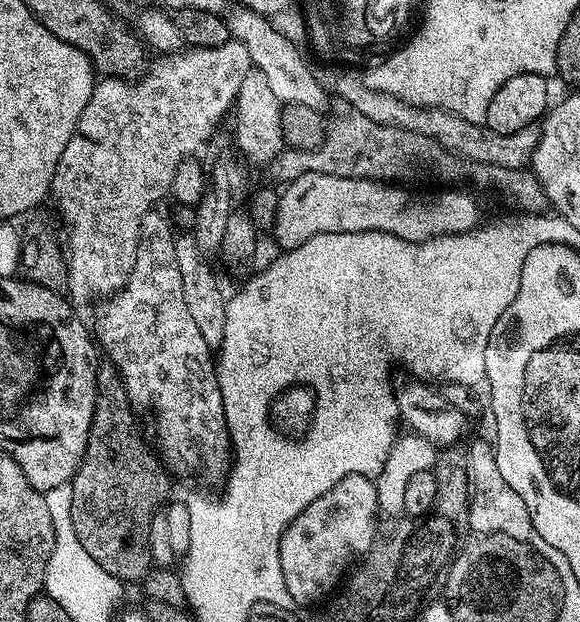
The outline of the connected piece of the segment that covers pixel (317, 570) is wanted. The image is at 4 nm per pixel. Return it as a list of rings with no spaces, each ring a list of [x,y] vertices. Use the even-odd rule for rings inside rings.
[[[358,474],[347,476],[335,484],[323,496],[309,501],[307,508],[295,516],[295,520],[283,532],[279,544],[279,564],[283,568],[283,584],[287,588],[291,602],[301,598],[301,602],[309,602],[309,598],[317,598],[333,586],[334,580],[341,571],[348,571],[373,546],[374,538],[378,537],[377,518],[377,487],[374,479],[364,478]]]

